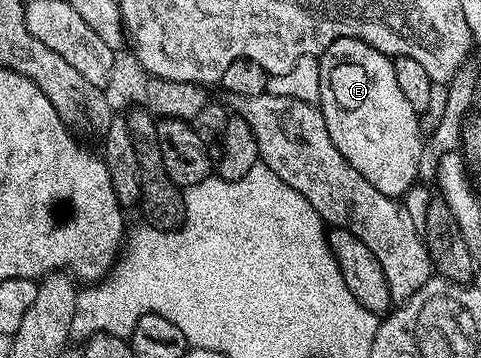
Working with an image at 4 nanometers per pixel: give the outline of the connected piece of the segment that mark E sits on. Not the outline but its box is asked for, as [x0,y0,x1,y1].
[318,38,425,200]

